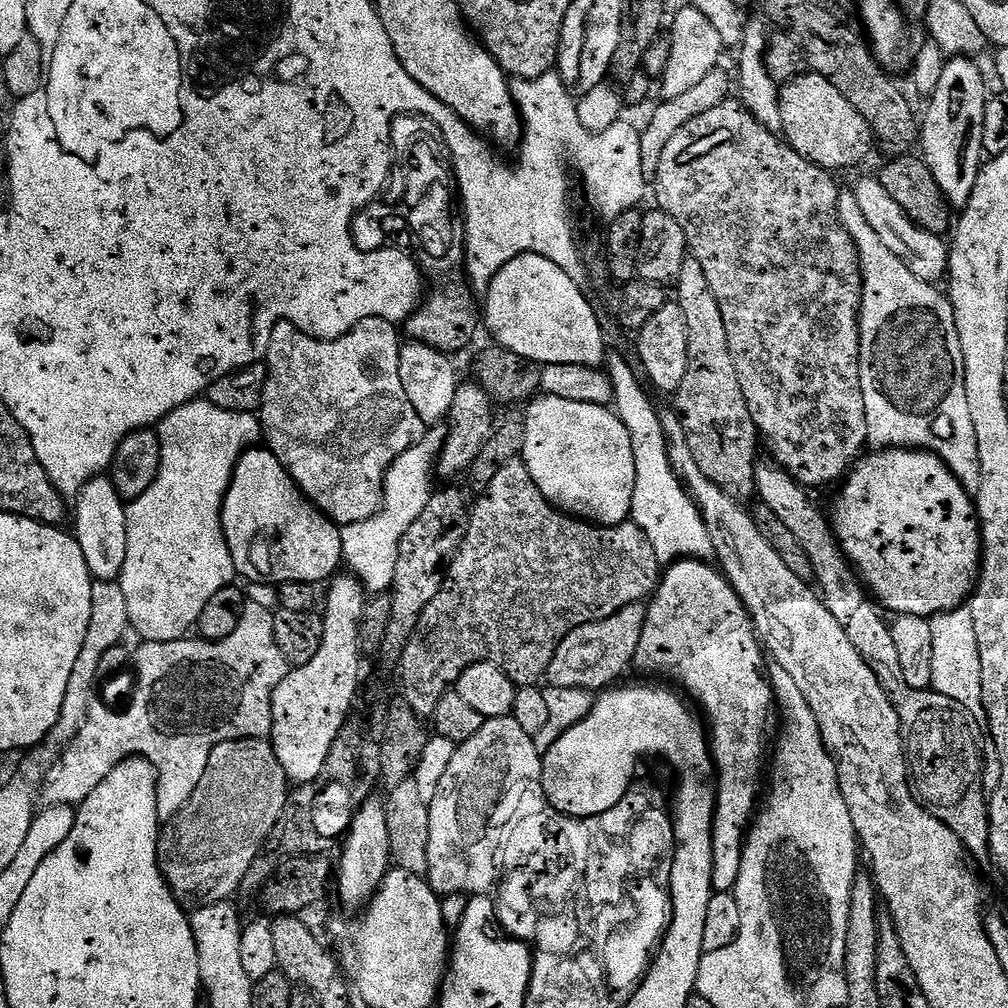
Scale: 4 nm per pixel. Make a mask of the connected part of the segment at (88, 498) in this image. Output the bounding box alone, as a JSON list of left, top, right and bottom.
[74,478,126,581]

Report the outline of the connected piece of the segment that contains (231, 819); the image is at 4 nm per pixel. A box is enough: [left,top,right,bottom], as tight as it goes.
[158,738,290,910]

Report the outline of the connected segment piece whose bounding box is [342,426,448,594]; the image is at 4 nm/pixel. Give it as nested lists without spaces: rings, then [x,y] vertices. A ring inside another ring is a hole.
[[[429,427],[413,448],[403,452],[388,467],[388,474],[384,478],[384,507],[378,515],[355,525],[354,532],[357,532],[357,536],[349,535],[342,542],[343,563],[347,571],[355,576],[369,593],[384,594],[391,589],[394,582],[394,566],[398,566],[398,546],[402,542],[402,534],[406,534],[406,530],[414,526],[414,518],[418,518],[418,514],[426,510],[428,497],[434,491],[432,472],[434,476],[434,469],[447,437],[447,427]]]

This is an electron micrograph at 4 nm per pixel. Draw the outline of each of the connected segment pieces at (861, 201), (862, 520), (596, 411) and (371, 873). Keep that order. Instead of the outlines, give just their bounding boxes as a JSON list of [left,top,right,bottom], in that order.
[[854,175,950,283],[830,448,982,618],[522,394,636,526],[338,798,394,908]]

